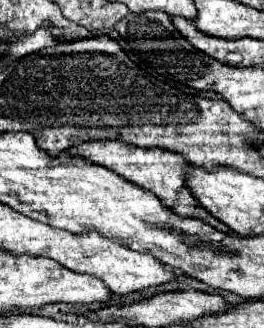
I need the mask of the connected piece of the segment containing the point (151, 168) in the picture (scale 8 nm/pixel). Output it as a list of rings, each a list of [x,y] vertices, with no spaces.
[[[86,141],[86,143],[80,143],[76,147],[72,147],[68,151],[68,155],[76,155],[76,157],[84,157],[88,163],[94,163],[94,165],[102,165],[118,175],[122,175],[124,179],[152,191],[168,209],[172,209],[174,213],[178,213],[180,217],[194,217],[194,219],[202,219],[206,221],[208,225],[216,227],[218,231],[224,231],[224,233],[232,233],[222,221],[218,221],[216,217],[212,217],[200,203],[198,199],[190,193],[188,185],[184,183],[184,179],[188,177],[188,161],[180,155],[180,153],[172,153],[172,151],[164,151],[164,149],[158,149],[158,147],[150,147],[150,149],[144,149],[144,147],[136,147],[136,145],[130,145],[130,143],[122,143],[122,141]]]

